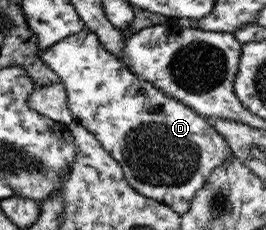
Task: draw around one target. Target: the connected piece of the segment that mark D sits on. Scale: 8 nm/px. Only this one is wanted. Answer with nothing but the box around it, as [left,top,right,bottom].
[40,28,233,213]

